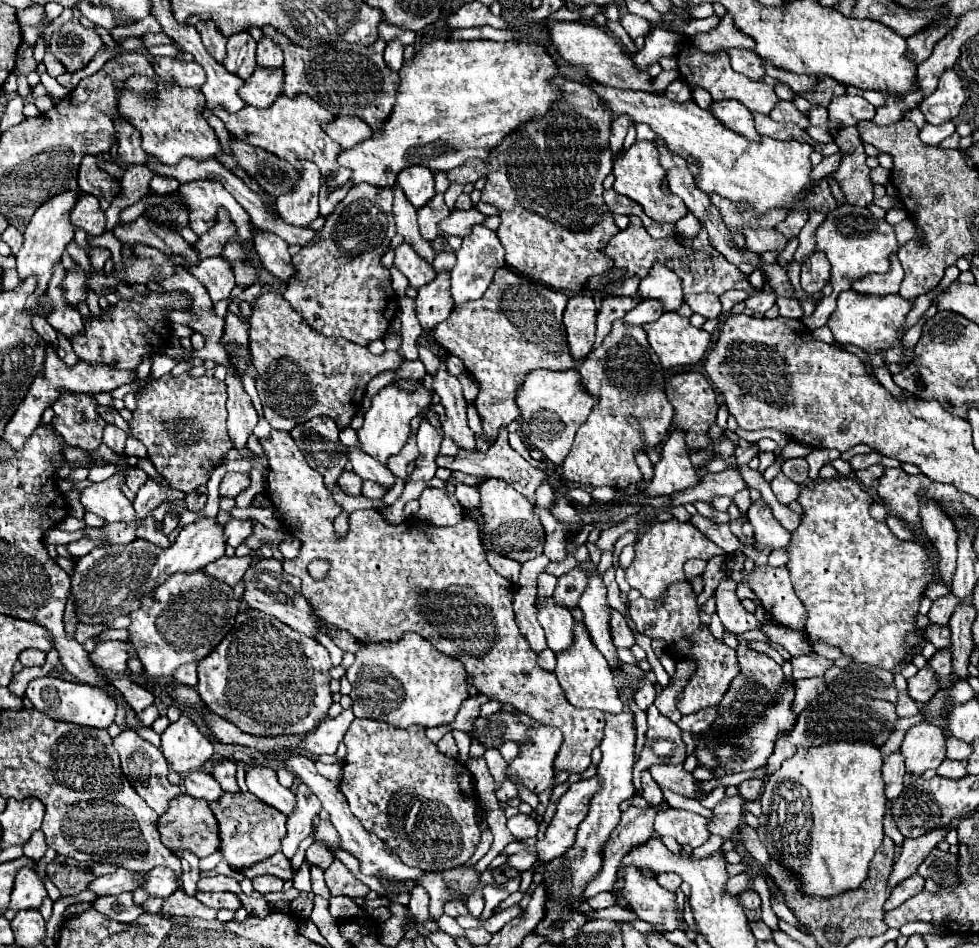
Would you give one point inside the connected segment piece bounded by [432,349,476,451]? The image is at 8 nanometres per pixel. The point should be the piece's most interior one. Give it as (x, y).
(456, 427)

